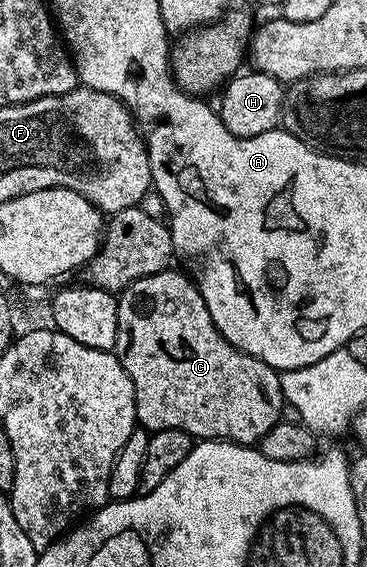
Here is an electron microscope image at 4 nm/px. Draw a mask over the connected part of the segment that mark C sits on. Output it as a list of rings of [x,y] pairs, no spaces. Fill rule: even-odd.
[[[169,267],[163,269],[160,273],[146,275],[134,283],[130,283],[123,289],[118,297],[118,339],[114,350],[119,357],[126,375],[134,383],[136,392],[136,420],[143,428],[149,431],[158,429],[181,429],[186,431],[194,439],[219,439],[222,441],[231,441],[238,445],[255,446],[264,436],[270,427],[274,427],[277,421],[281,420],[285,412],[286,402],[282,395],[280,386],[280,373],[271,369],[262,359],[258,359],[249,353],[243,353],[240,349],[227,341],[226,338],[218,331],[216,324],[210,319],[210,311],[200,294],[200,288],[196,285],[195,280],[187,272],[175,273],[175,268]]]

